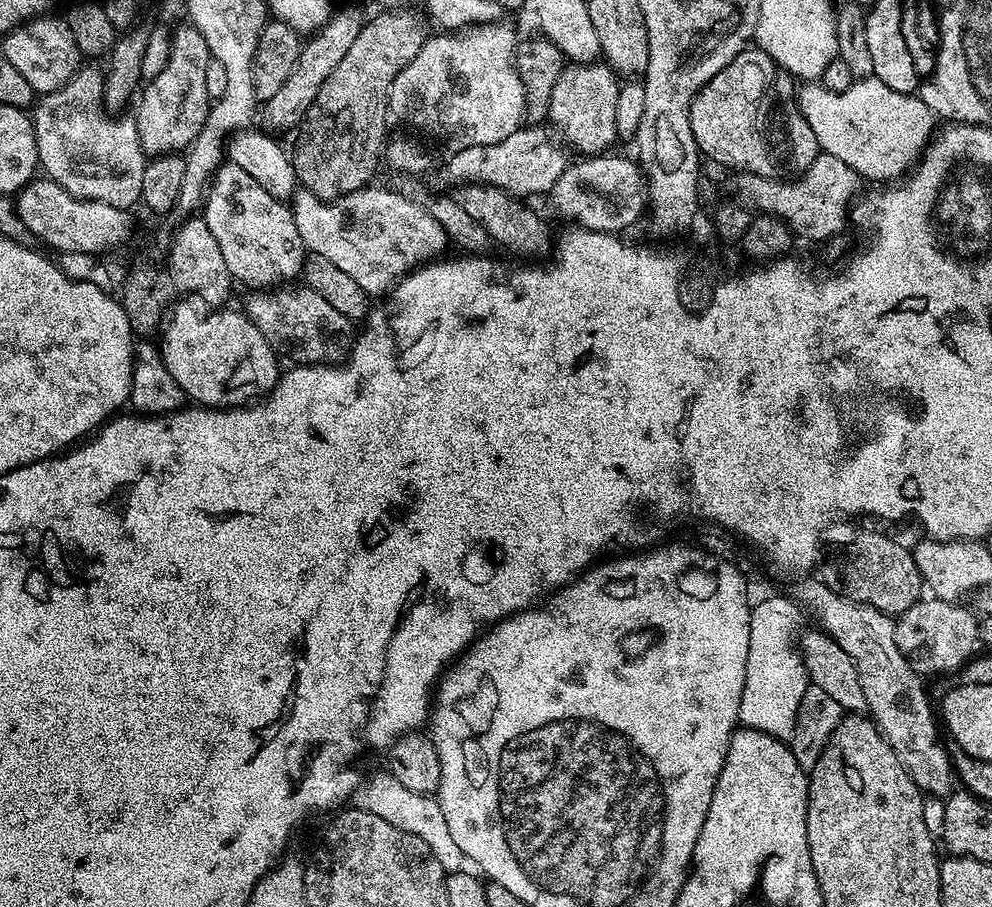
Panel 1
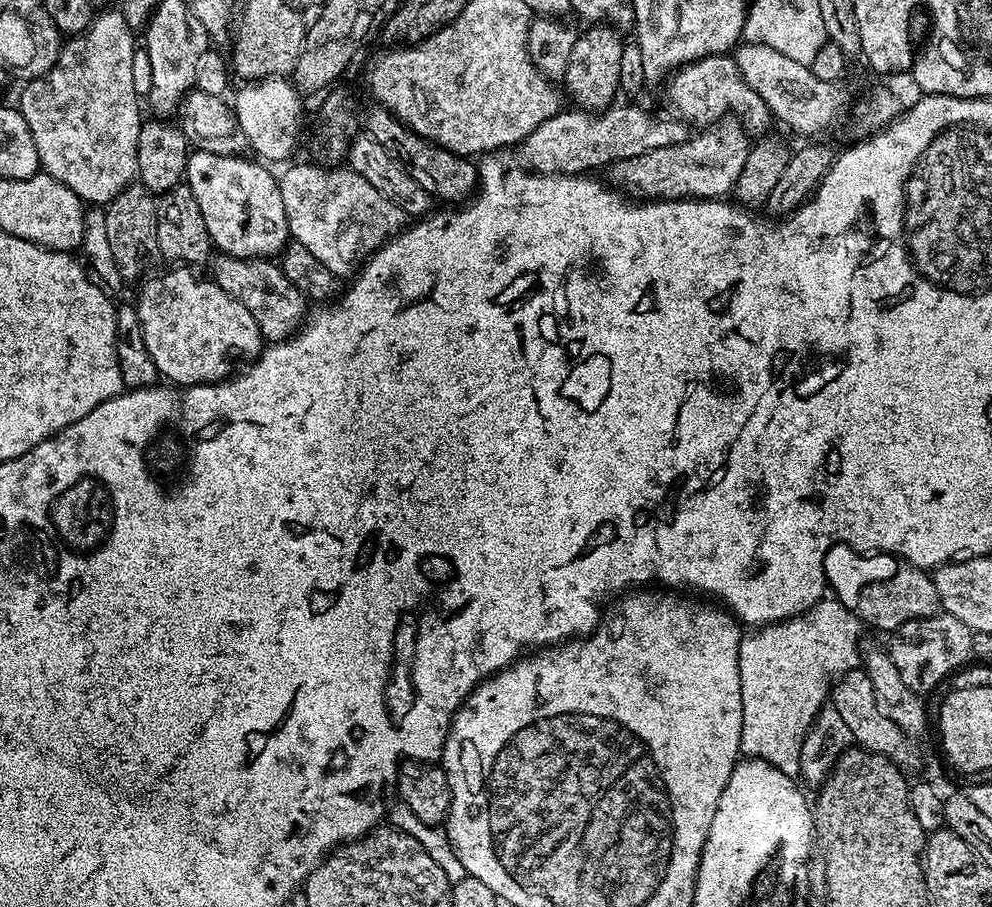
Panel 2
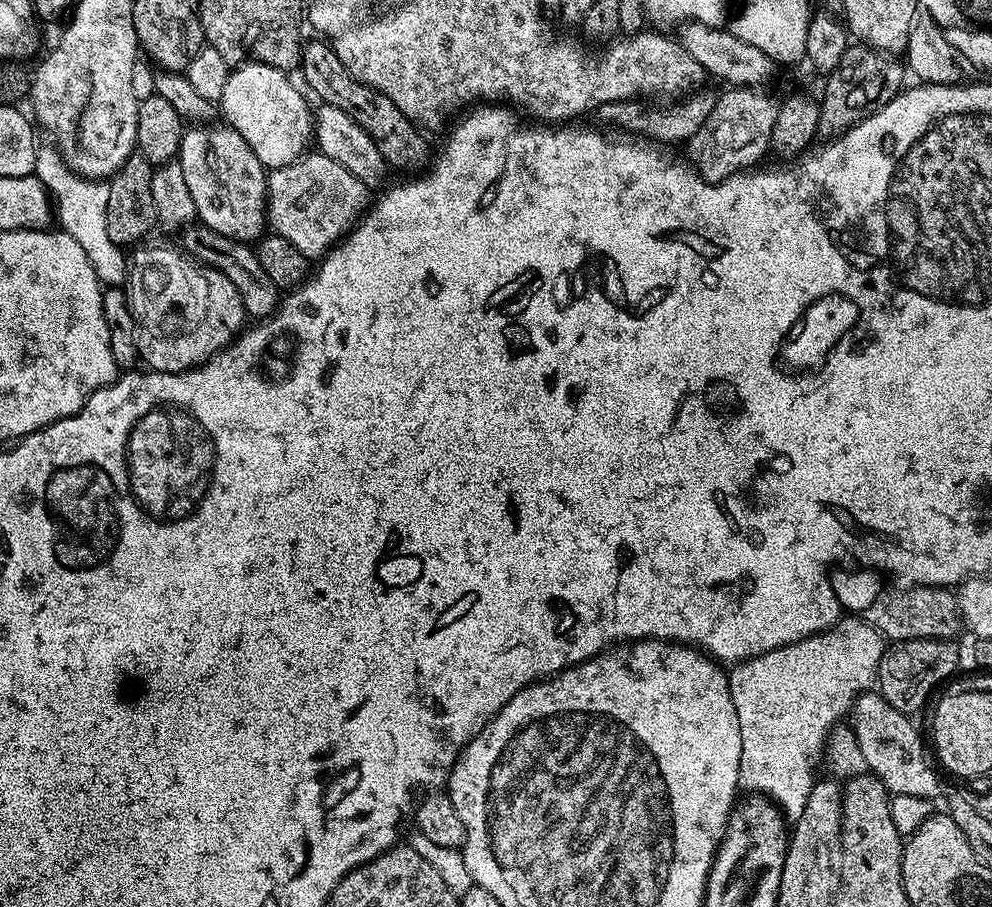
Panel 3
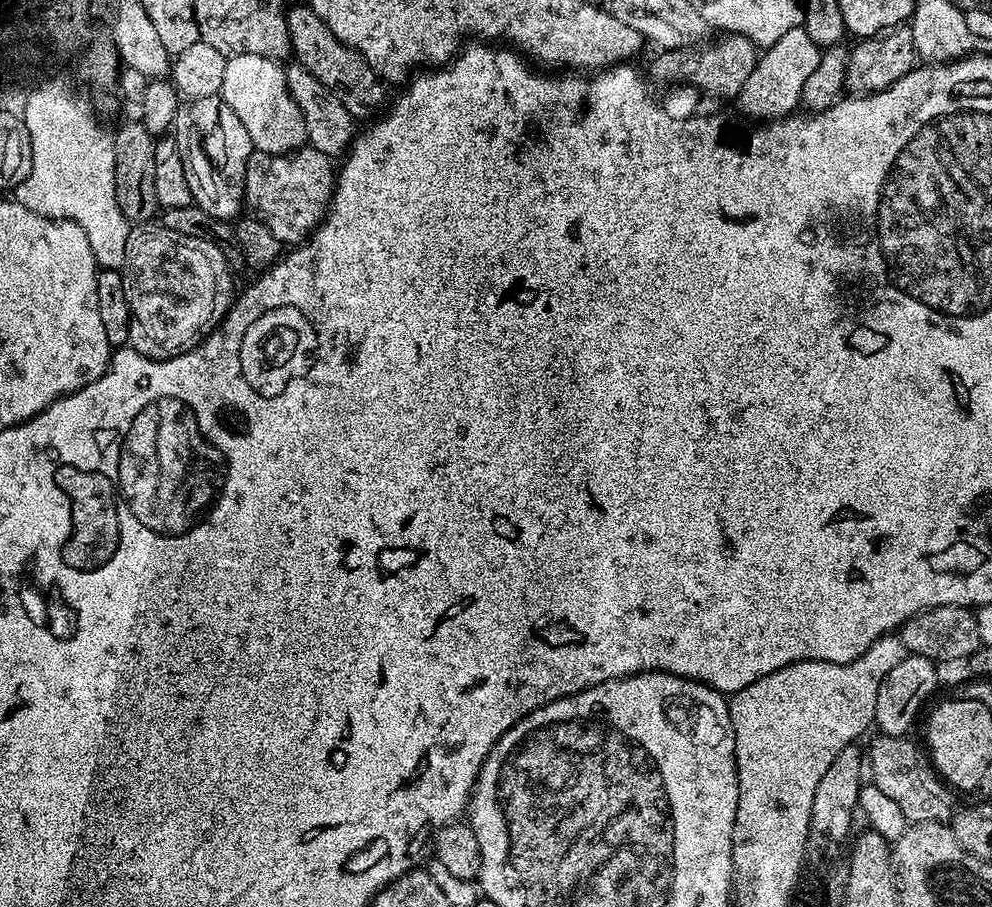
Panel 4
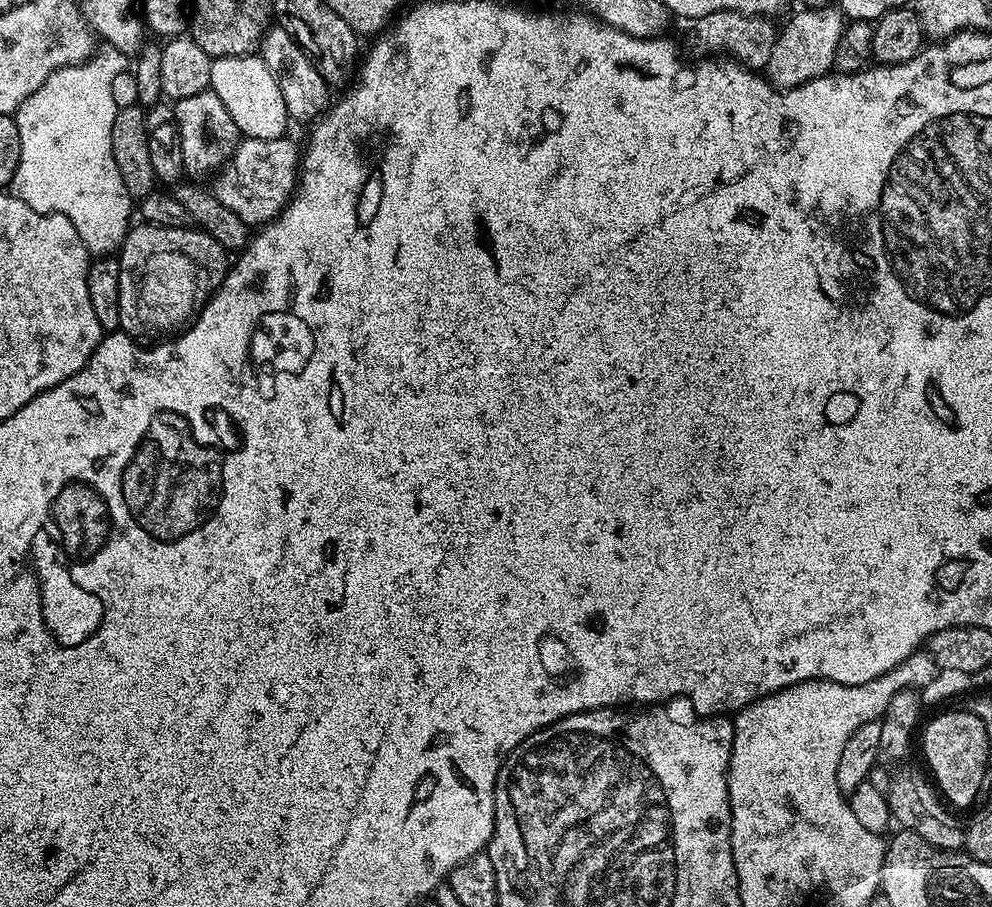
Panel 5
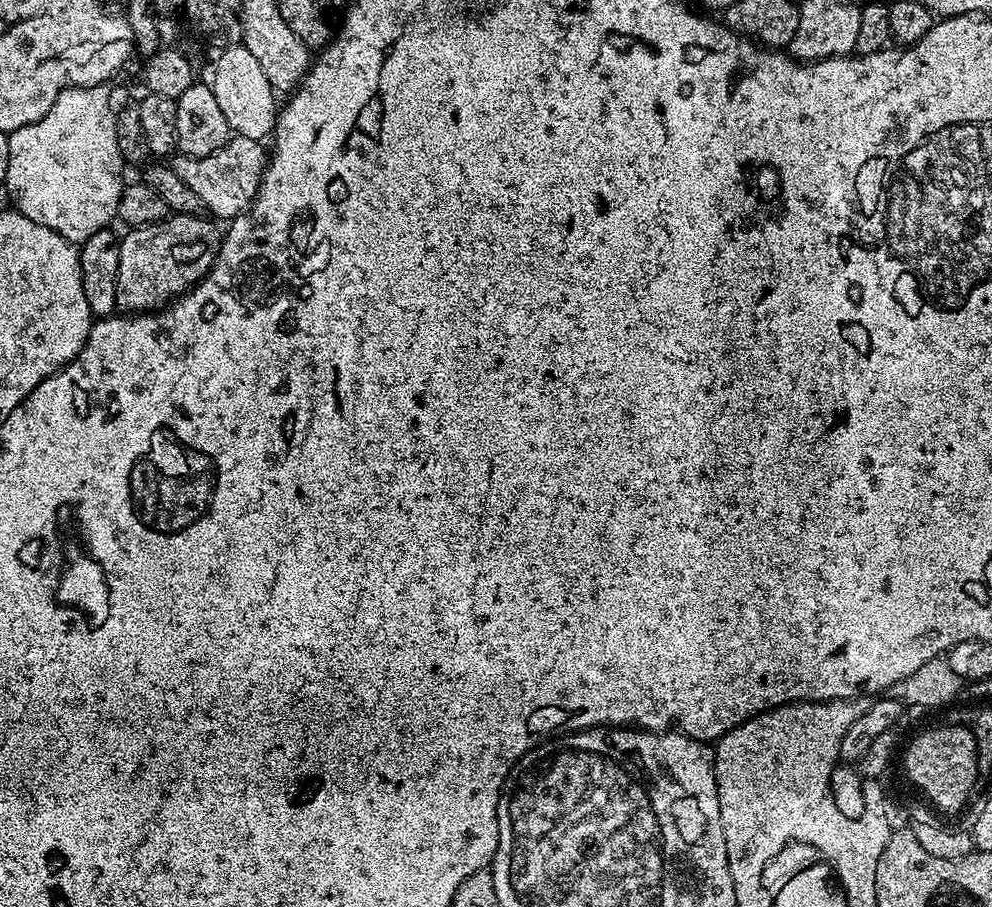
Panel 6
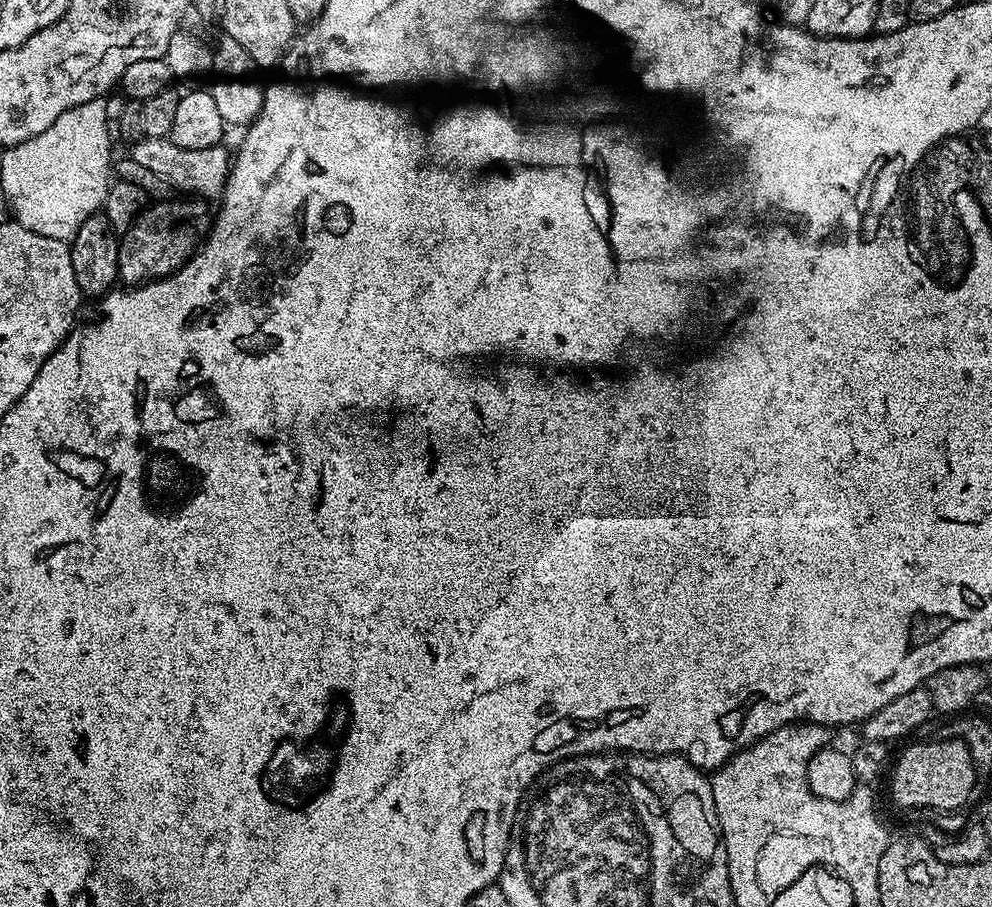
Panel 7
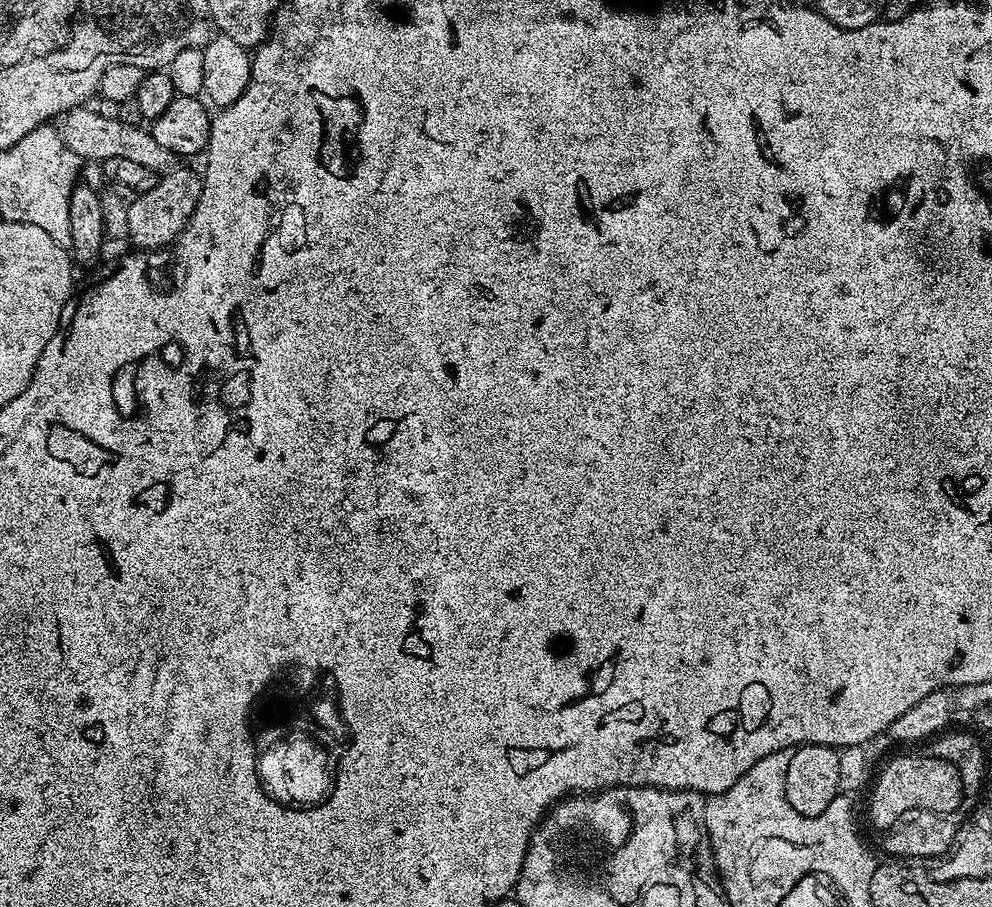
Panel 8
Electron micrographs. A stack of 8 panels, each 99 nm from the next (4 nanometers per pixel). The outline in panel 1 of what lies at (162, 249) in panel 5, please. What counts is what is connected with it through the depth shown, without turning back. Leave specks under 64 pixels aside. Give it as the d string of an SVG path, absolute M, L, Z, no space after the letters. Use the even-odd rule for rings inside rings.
M191 299L181 300L173 303L167 314L158 347L160 357L166 362L166 370L170 370L174 382L182 386L185 397L205 408L238 408L271 392L280 380L282 367L280 368L281 361L276 349L270 346L262 330L258 330L258 326L254 326L254 322L250 322L243 311L236 309L235 312L232 306L220 306L215 310L205 311L199 303Z

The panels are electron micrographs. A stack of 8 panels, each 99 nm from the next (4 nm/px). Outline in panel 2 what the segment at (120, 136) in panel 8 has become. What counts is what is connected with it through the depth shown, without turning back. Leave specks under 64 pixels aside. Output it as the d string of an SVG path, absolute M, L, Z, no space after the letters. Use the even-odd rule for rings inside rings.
M291 164L278 176L289 237L302 242L337 278L351 277L376 249L405 227L404 209L348 166Z

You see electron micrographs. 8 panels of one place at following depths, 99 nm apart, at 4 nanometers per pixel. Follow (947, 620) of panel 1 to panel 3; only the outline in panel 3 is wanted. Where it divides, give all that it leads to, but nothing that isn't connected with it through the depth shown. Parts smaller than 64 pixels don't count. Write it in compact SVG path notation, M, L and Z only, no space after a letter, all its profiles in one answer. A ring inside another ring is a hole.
M897 640L889 643L880 659L880 668L876 671L880 695L894 710L905 714L918 711L924 699L953 675L951 672L956 668L954 645L947 640Z

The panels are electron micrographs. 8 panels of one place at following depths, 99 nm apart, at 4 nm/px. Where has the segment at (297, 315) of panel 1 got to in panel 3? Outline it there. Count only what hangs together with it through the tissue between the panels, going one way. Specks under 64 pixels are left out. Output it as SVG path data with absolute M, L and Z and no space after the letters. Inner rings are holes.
M193 222L183 229L183 236L182 248L187 255L209 268L218 269L222 274L226 274L226 278L230 278L230 282L234 282L234 290L238 290L242 306L249 317L267 318L276 311L277 286L274 282L270 282L270 274L262 270L262 262L258 262L255 251L247 243L226 238L226 234L218 234L199 222Z

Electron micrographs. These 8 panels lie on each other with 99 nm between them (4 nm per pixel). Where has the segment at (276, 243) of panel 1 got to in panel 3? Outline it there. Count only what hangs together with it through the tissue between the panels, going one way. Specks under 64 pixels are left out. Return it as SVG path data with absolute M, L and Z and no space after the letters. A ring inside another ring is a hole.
M219 122L209 123L207 126L192 126L183 133L180 142L178 159L182 166L182 175L186 178L186 187L190 189L191 196L194 197L194 206L196 207L196 215L199 223L204 224L210 230L214 230L218 234L226 234L226 238L234 238L241 242L256 242L260 237L265 235L266 221L268 218L268 178L266 169L263 164L258 162L258 158L254 154L254 150L250 150L250 146L246 146L246 142L242 138L242 134L238 134L238 130L229 128L227 123Z

